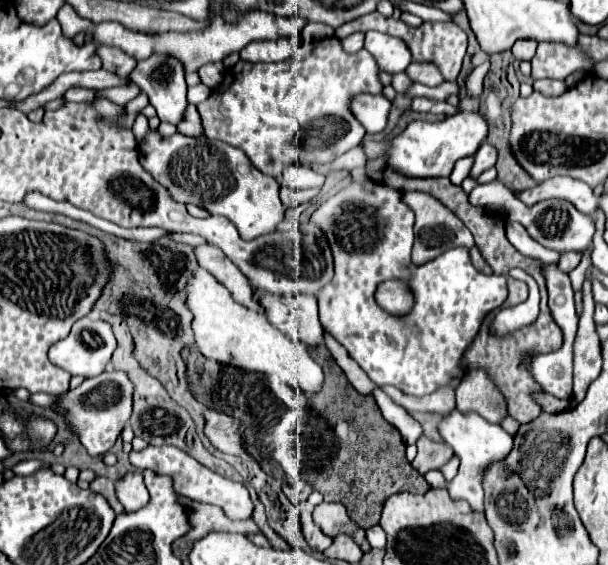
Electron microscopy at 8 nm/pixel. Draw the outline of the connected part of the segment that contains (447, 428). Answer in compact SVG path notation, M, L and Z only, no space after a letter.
M452 410L448 412L440 422L438 422L438 432L442 436L442 440L454 450L454 454L460 458L460 468L458 468L458 474L450 480L450 482L444 482L443 484L437 484L437 470L431 470L424 475L425 480L430 487L437 488L437 486L446 488L448 494L456 500L466 500L472 510L476 512L482 512L482 498L484 498L484 492L482 492L482 470L494 462L494 460L504 460L504 456L512 450L512 436L508 432L504 432L498 424L490 424L488 420L480 418L478 414L464 414L460 410Z

